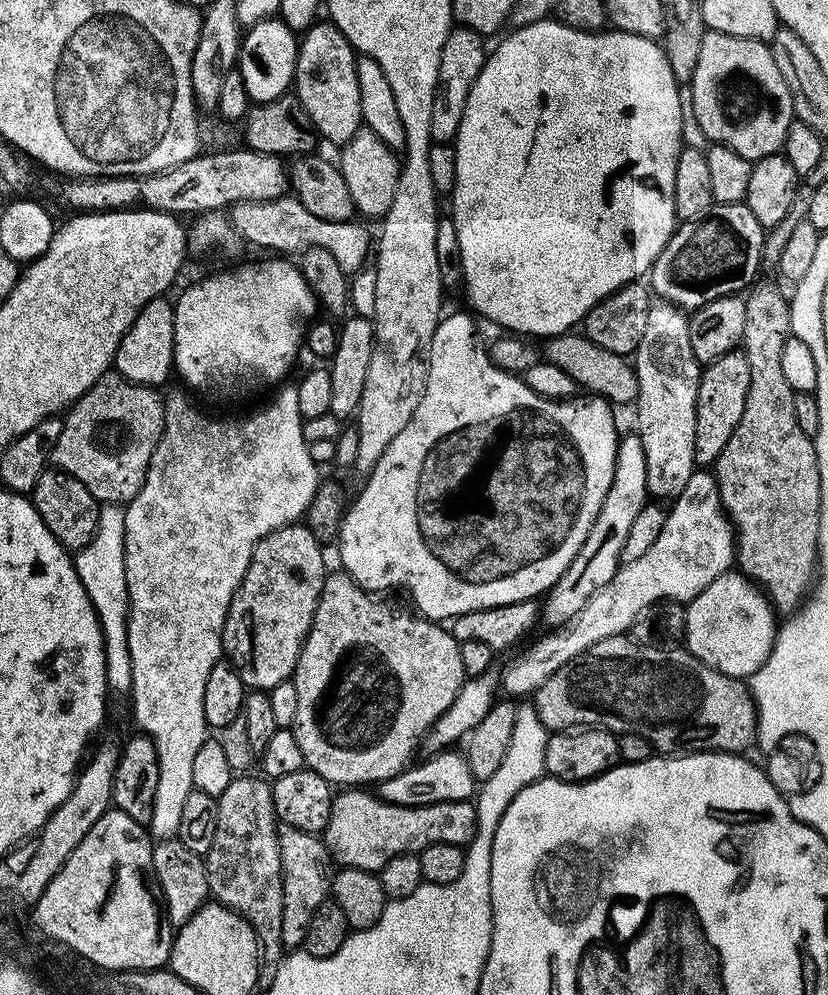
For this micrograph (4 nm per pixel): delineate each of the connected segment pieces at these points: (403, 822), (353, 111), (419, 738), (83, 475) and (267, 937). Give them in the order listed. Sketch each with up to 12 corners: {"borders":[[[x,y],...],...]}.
{"borders":[[[335,797],[322,839],[333,861],[379,873],[395,856],[476,836],[468,800],[394,805]],[[331,22],[299,37],[294,95],[321,141],[362,127],[358,53]],[[325,575],[291,730],[333,786],[413,763],[466,679],[447,627]],[[105,374],[51,463],[104,506],[142,490],[164,433],[155,387]],[[240,774],[204,857],[211,899],[282,956],[284,879],[272,785]]]}

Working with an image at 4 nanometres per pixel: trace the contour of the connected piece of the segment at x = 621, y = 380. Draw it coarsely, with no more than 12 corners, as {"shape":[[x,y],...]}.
{"shape":[[569,330],[541,357],[613,406],[635,405],[631,359]]}

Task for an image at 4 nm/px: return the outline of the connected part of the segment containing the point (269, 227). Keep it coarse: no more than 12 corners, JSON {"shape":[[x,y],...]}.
{"shape":[[292,194],[233,204],[241,241],[276,254],[321,248],[346,274],[369,263],[373,237],[326,222]]}

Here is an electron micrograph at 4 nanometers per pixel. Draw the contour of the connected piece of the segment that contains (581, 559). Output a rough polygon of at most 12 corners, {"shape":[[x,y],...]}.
{"shape":[[621,435],[586,542],[543,601],[559,626],[614,578],[649,503],[646,450]]}

